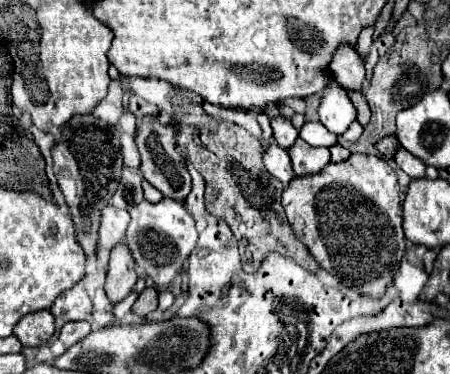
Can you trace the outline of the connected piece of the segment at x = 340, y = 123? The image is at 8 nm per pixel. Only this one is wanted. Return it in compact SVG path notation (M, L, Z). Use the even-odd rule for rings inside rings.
M331 81L329 85L329 93L323 97L321 105L319 105L319 121L335 135L343 135L347 131L347 127L355 121L357 111L353 107L353 103L349 101L345 89Z

